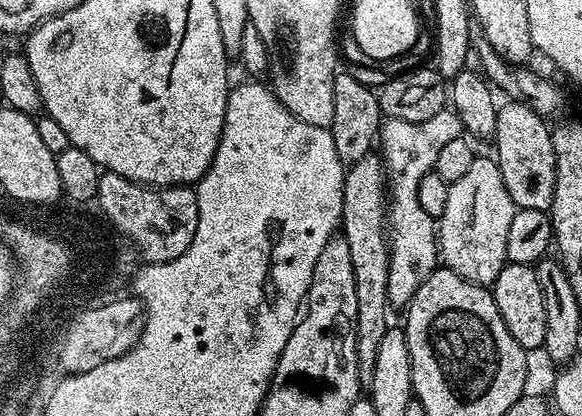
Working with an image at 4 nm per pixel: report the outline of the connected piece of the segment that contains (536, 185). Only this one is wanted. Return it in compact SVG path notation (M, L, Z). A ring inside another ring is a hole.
M517 100L502 103L497 110L497 152L495 159L499 174L503 174L503 186L511 194L511 202L518 208L549 212L555 194L555 146L553 134L546 117L535 114Z

